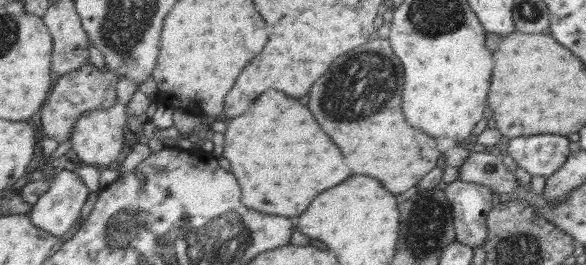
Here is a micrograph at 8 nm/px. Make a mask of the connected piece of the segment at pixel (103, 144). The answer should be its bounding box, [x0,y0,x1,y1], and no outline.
[71,79,138,168]

